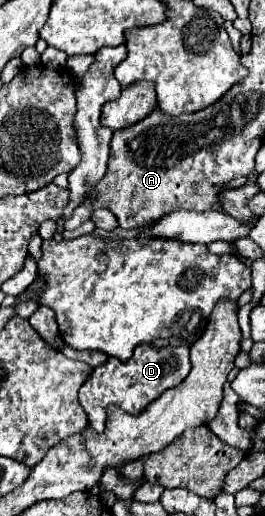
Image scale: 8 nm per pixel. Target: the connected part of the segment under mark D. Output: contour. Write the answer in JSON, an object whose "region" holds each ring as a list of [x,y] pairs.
{"region":[[[140,344],[134,350],[134,356],[128,362],[120,362],[118,358],[108,358],[104,366],[94,368],[90,378],[80,388],[80,406],[86,410],[90,426],[96,432],[104,432],[106,418],[108,418],[108,406],[118,406],[124,412],[136,416],[142,410],[146,410],[162,392],[178,386],[184,382],[184,378],[190,372],[190,360],[188,360],[188,346],[168,346],[162,350],[152,348],[150,344]]]}

